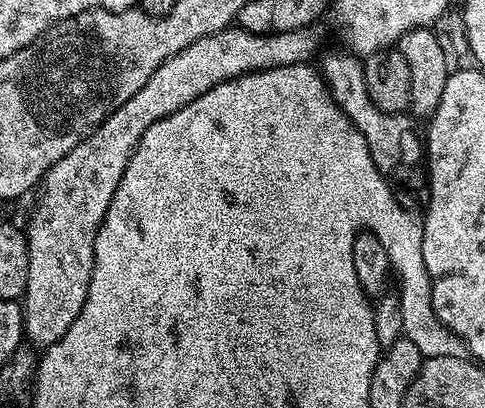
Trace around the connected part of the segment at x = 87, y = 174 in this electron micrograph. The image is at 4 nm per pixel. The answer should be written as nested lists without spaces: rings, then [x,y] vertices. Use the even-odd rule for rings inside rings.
[[[234,24],[226,29],[215,32],[211,36],[205,36],[203,40],[197,40],[183,52],[171,56],[159,68],[155,68],[155,76],[127,100],[99,128],[91,132],[67,156],[63,156],[46,172],[45,177],[39,183],[41,195],[29,214],[29,226],[24,227],[25,239],[29,245],[29,263],[27,264],[27,288],[23,299],[25,311],[25,338],[33,341],[34,347],[47,348],[59,341],[75,324],[75,316],[83,308],[87,300],[87,292],[93,275],[95,264],[95,236],[105,219],[107,208],[115,196],[115,188],[119,188],[119,180],[123,180],[123,172],[127,172],[127,164],[147,128],[191,104],[199,96],[203,96],[211,88],[219,84],[231,81],[232,78],[242,78],[244,74],[254,74],[260,70],[271,68],[283,68],[284,66],[299,66],[310,61],[309,57],[317,50],[316,29],[306,28],[295,32],[281,32],[279,34],[255,34],[242,30]]]

